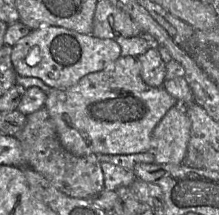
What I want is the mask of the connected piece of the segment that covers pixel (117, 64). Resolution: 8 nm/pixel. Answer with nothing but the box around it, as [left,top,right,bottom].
[45,57,178,154]

